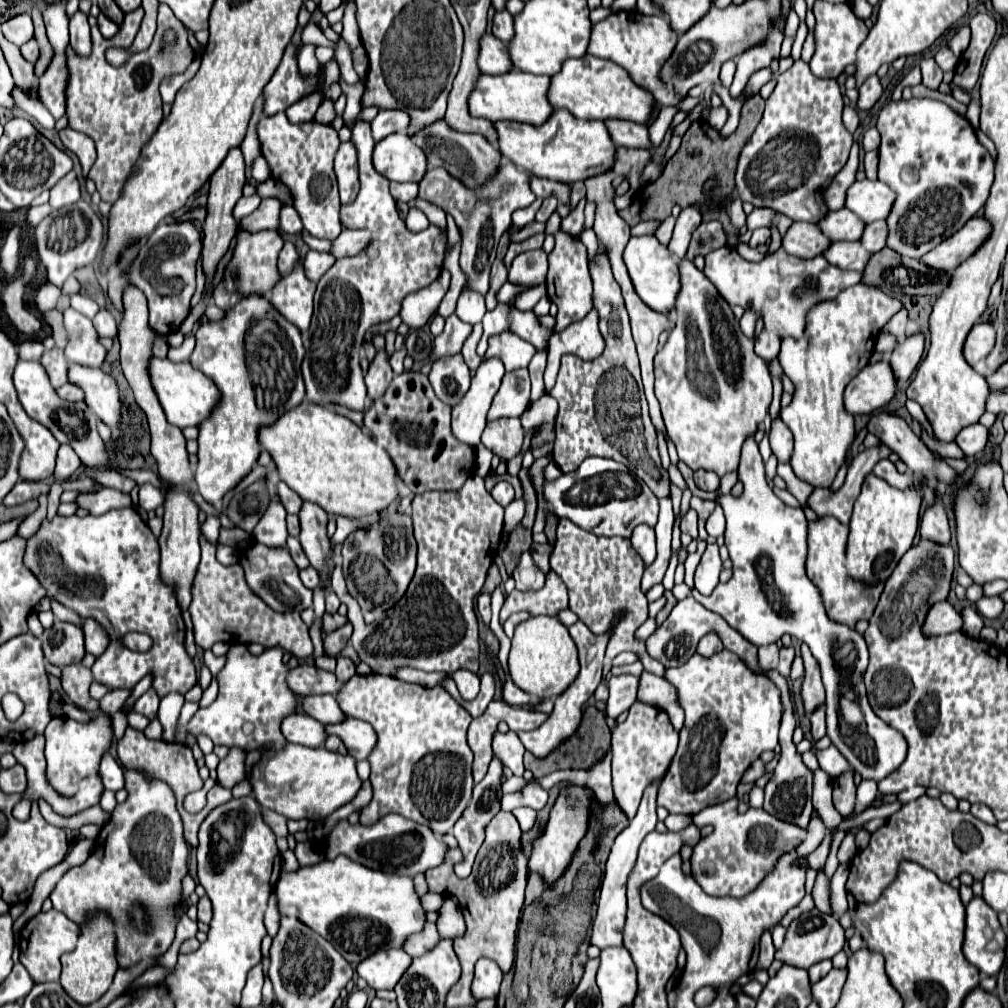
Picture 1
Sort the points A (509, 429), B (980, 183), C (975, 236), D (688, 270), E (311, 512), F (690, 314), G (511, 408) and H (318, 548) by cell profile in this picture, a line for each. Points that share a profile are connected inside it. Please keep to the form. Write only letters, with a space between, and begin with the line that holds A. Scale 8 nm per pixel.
A
B
C
D F
E H
G

